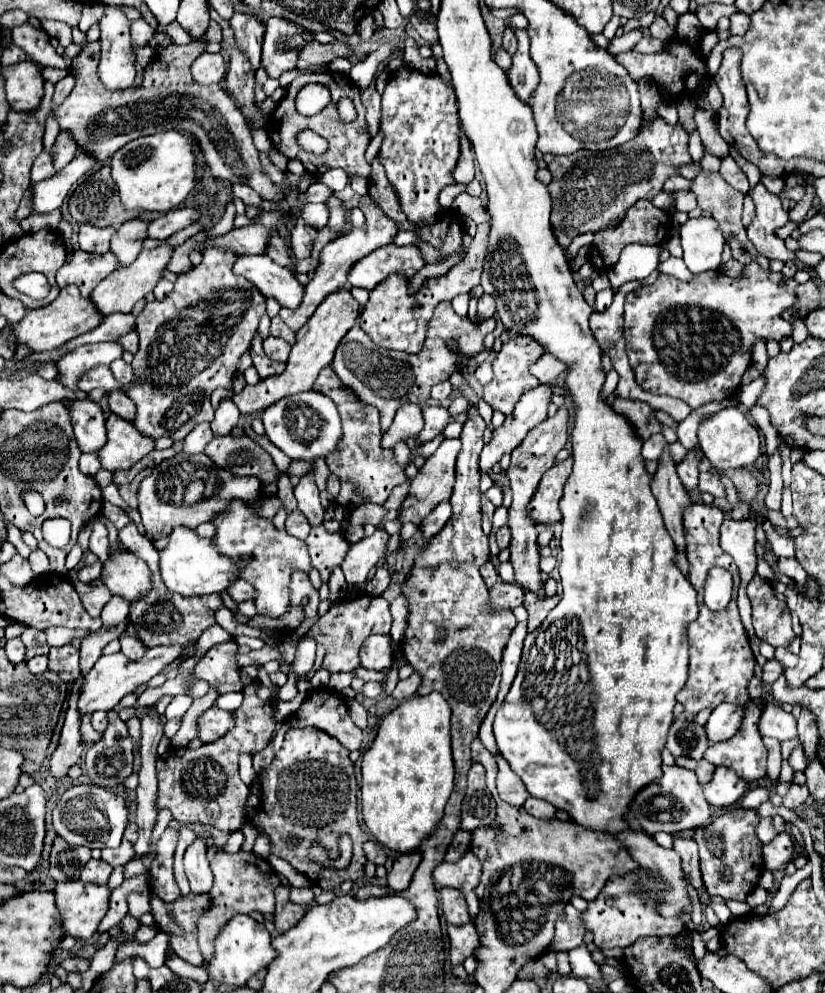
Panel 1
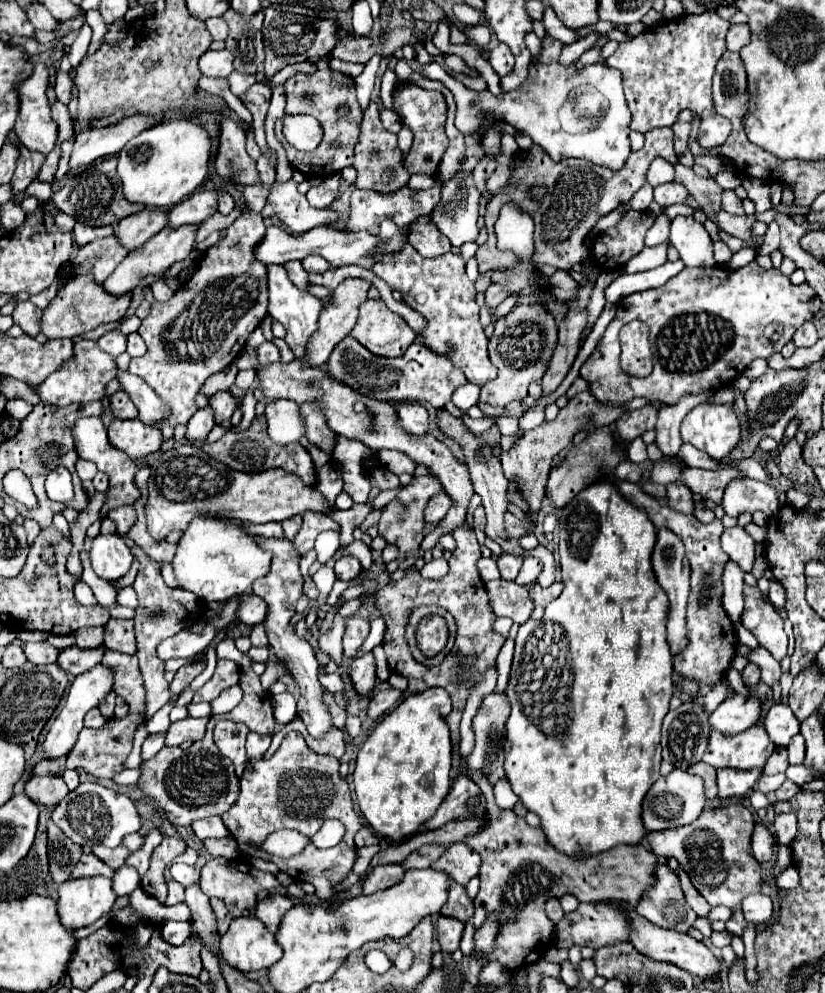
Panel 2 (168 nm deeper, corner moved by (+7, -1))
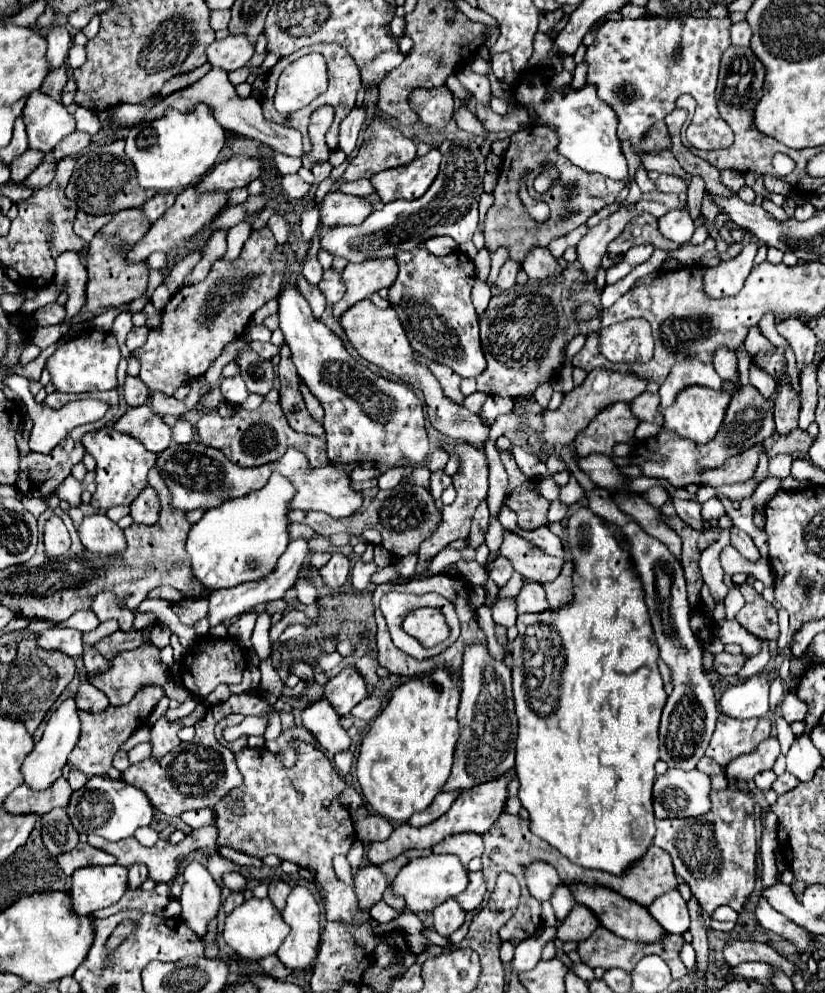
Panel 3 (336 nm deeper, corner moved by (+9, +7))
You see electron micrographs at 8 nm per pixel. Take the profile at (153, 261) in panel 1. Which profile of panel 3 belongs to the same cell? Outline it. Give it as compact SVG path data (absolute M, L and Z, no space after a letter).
M193 185L191 189L181 191L181 193L177 195L175 205L173 205L161 219L157 219L157 221L151 225L151 229L147 231L147 235L145 235L141 241L137 241L137 243L133 245L133 249L129 251L127 259L129 259L131 263L137 263L137 261L147 259L153 251L165 251L165 253L171 251L175 245L179 245L181 241L189 239L189 237L191 237L193 233L197 233L205 223L209 223L209 221L217 215L217 211L221 211L221 209L227 205L227 201L229 201L229 193L225 193L225 191L217 191L217 195L197 195L197 185Z

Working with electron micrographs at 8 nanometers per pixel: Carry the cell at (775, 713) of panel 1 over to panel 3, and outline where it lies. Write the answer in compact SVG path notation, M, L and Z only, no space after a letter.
M787 693L783 703L779 705L781 709L781 715L785 717L787 723L793 723L793 721L803 721L805 719L805 713L807 713L807 707L805 707L805 701L801 701L795 693Z

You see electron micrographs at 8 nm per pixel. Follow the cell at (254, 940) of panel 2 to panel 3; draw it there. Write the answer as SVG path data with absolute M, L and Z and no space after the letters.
M251 897L247 901L243 901L239 907L233 909L233 913L227 915L225 919L225 931L223 937L227 941L227 945L231 945L235 949L235 953L239 953L241 957L249 959L249 961L259 961L267 955L273 955L279 945L283 943L283 939L289 935L289 925L283 921L281 913L273 907L273 903L269 903L269 899L257 899Z

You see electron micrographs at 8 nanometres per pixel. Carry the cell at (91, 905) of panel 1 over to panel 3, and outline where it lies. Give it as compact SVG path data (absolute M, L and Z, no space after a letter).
M121 865L83 867L73 873L73 909L77 915L91 915L121 899L127 891L127 869Z

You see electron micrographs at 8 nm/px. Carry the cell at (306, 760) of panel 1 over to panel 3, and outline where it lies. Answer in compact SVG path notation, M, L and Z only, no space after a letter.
M301 743L297 755L299 759L295 767L285 769L281 757L265 749L245 747L235 753L243 783L213 807L213 813L217 815L217 845L231 847L259 859L273 853L283 861L309 867L315 871L317 889L325 901L325 917L341 919L341 923L365 923L369 913L357 909L353 889L333 871L333 857L347 855L355 841L351 815L337 801L337 795L347 787L347 783L339 777L321 749Z

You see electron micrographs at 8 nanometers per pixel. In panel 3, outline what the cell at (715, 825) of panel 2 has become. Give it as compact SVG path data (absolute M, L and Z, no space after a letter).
M725 789L725 791L713 791L711 793L711 811L693 817L693 819L657 819L657 835L653 839L653 845L665 849L675 865L677 875L691 887L691 893L697 897L701 909L705 913L713 913L721 905L733 907L737 913L743 911L743 905L747 897L753 891L755 885L755 801L751 795L735 789Z

